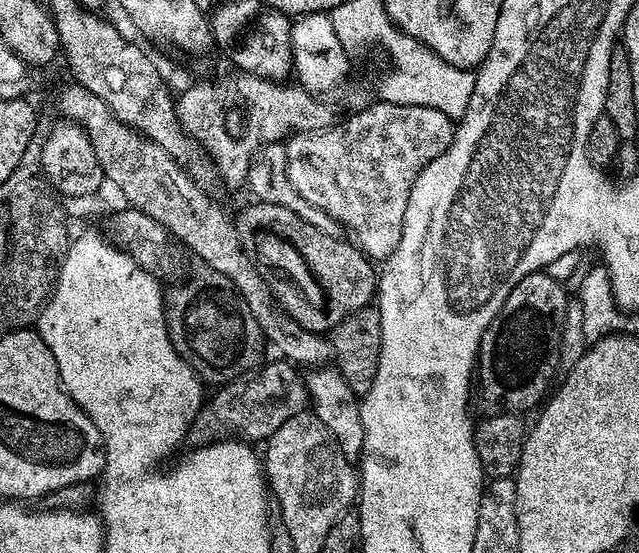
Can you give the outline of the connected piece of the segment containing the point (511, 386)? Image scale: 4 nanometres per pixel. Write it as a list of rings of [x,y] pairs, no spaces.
[[[548,272],[523,276],[523,280],[511,288],[511,296],[507,296],[503,308],[499,308],[495,320],[485,329],[479,351],[479,378],[481,374],[481,394],[493,405],[494,411],[525,412],[528,406],[546,397],[549,381],[553,373],[558,373],[561,361],[565,289]]]

